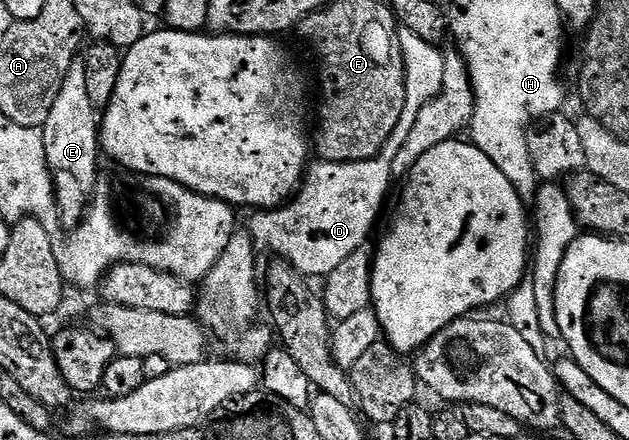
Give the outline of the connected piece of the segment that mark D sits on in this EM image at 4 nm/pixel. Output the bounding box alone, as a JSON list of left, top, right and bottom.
[250,29,445,279]

